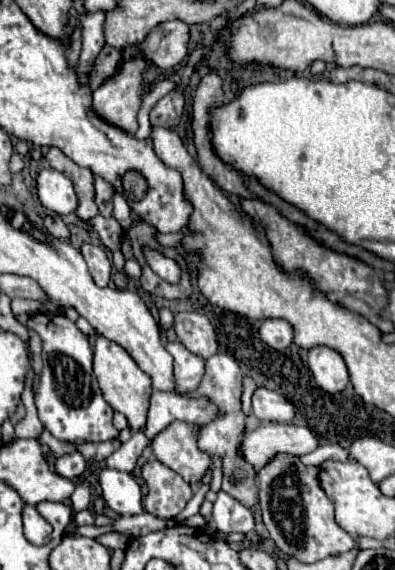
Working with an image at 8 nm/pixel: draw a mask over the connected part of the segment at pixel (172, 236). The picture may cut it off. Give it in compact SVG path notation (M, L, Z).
M177 231L177 233L167 233L167 235L157 233L157 241L165 247L177 247L187 235L191 235L191 233L189 231Z

